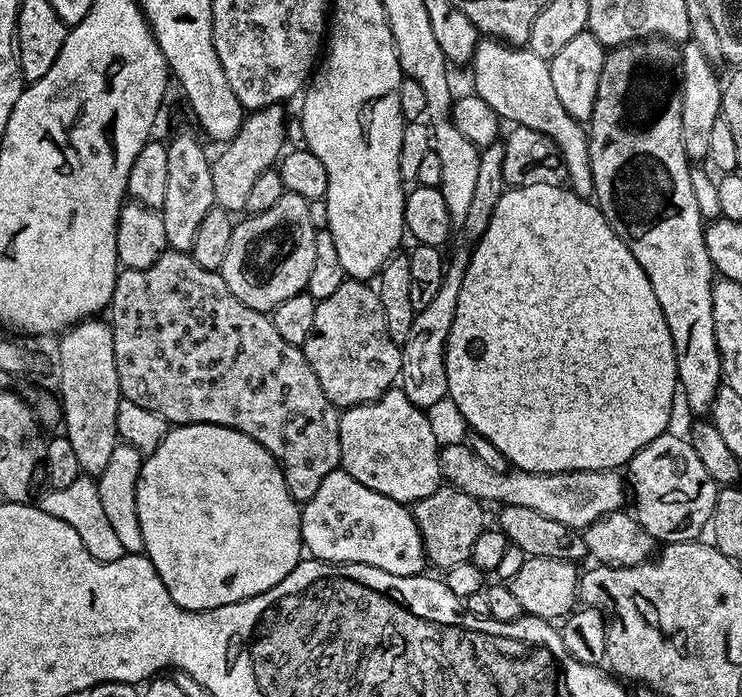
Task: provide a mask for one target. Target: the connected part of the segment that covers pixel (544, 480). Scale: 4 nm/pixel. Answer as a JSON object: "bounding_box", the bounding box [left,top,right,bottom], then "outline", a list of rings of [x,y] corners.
{"bounding_box":[440,444,626,530],"outline":[[[446,444],[440,450],[440,475],[451,487],[461,488],[466,494],[470,494],[475,500],[487,502],[489,505],[503,506],[509,504],[510,506],[527,506],[530,510],[538,510],[538,514],[546,514],[546,518],[554,518],[554,522],[562,522],[566,526],[577,530],[589,528],[594,522],[598,522],[598,518],[602,518],[611,512],[619,512],[625,507],[624,504],[624,484],[626,488],[626,480],[620,477],[621,473],[616,470],[582,470],[581,472],[521,472],[519,470],[509,470],[507,472],[499,472],[498,470],[490,470],[490,466],[486,466],[486,462],[482,462],[482,458],[474,455],[471,447],[463,444]]]}

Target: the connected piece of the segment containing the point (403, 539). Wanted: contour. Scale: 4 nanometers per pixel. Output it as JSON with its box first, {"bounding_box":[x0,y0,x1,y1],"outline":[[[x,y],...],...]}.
{"bounding_box":[300,470,426,576],"outline":[[[342,470],[326,474],[314,493],[314,498],[303,501],[300,510],[300,543],[307,555],[314,560],[324,560],[327,564],[361,564],[386,570],[386,574],[399,576],[419,576],[425,571],[426,557],[422,534],[412,517],[409,505],[394,502],[370,486],[362,486],[358,478],[350,478]]]}

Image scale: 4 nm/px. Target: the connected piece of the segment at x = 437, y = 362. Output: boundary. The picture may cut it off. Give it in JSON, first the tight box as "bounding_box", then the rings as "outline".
{"bounding_box":[398,244,472,410],"outline":[[[454,244],[451,245],[452,253],[449,251],[446,256],[442,287],[438,290],[437,296],[430,301],[430,306],[416,313],[414,326],[410,326],[410,338],[402,346],[402,366],[398,387],[404,391],[406,398],[410,398],[410,402],[414,402],[414,406],[425,410],[448,395],[444,343],[448,340],[450,326],[456,317],[462,278],[466,278],[466,270],[472,257],[472,248],[469,245]]]}

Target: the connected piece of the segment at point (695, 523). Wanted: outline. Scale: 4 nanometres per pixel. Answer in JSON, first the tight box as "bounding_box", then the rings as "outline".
{"bounding_box":[630,435,718,544],"outline":[[[672,435],[654,438],[654,442],[638,450],[634,464],[636,477],[630,484],[636,487],[636,521],[651,534],[653,541],[681,544],[697,539],[699,532],[709,527],[718,485],[706,474],[706,466],[694,454],[692,443],[683,435]]]}

